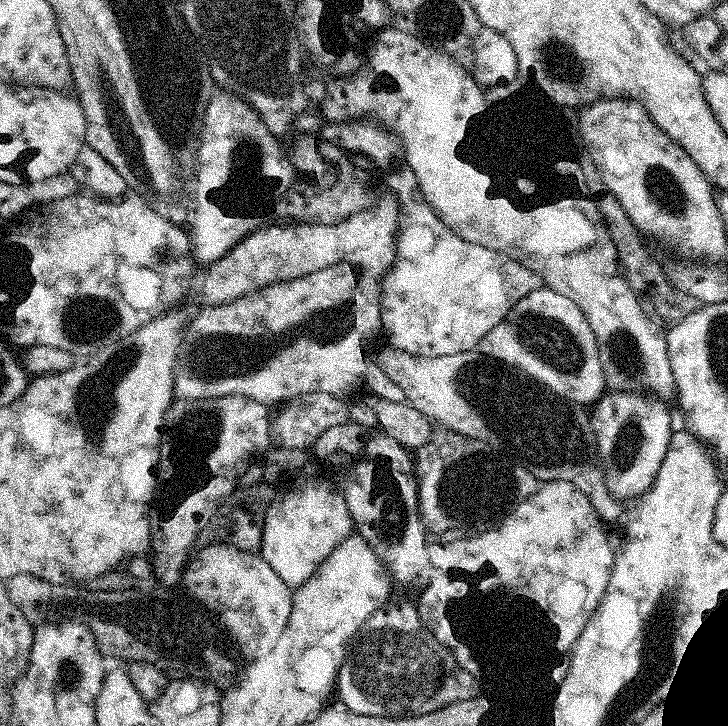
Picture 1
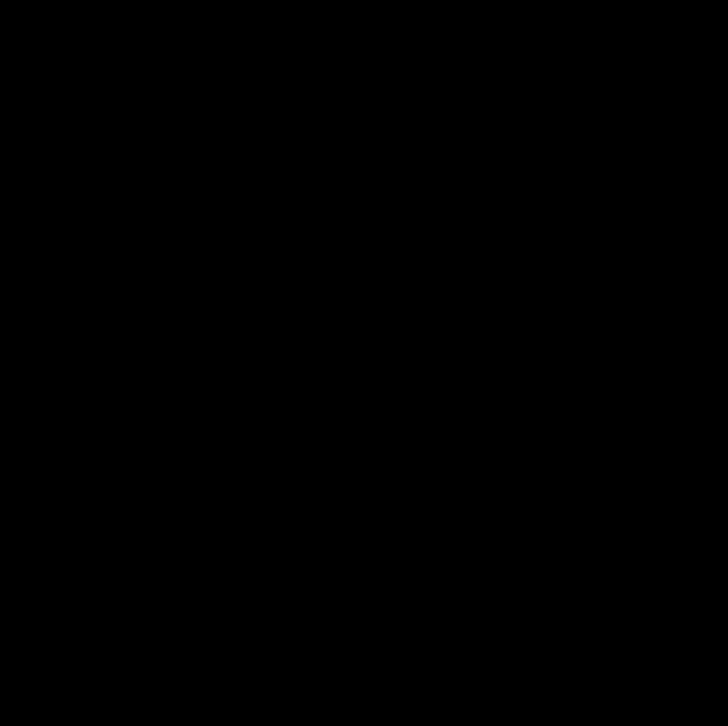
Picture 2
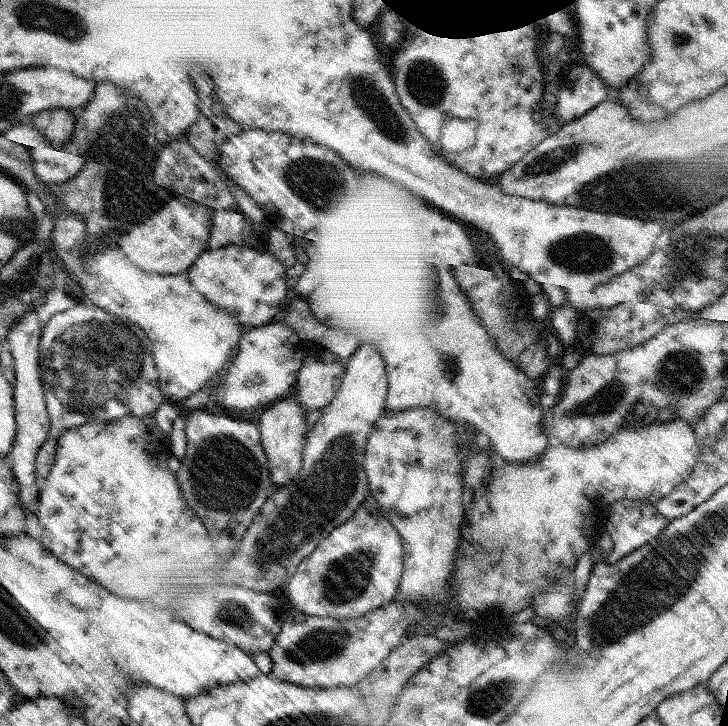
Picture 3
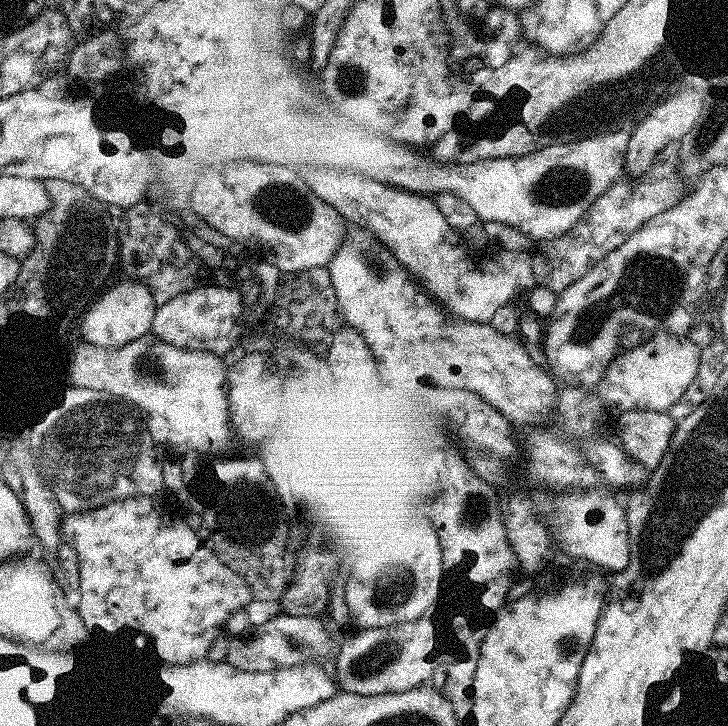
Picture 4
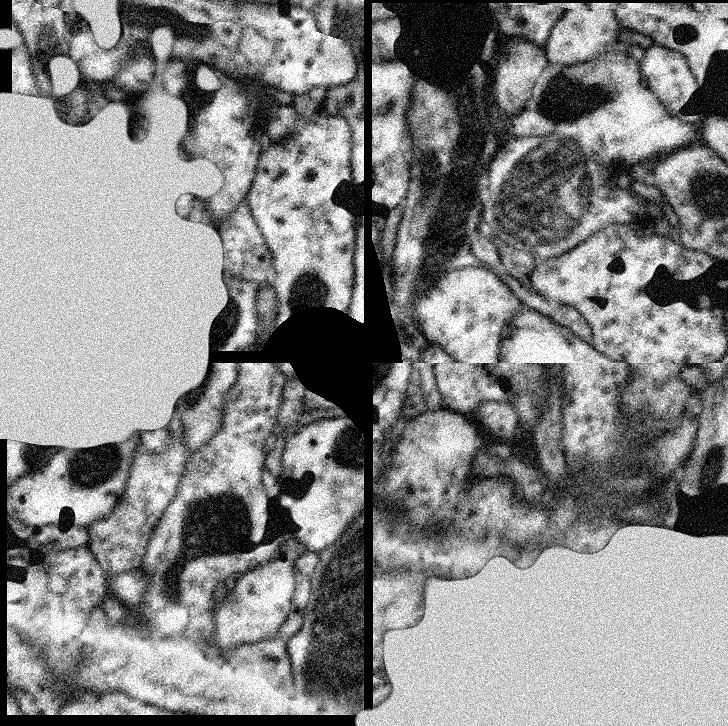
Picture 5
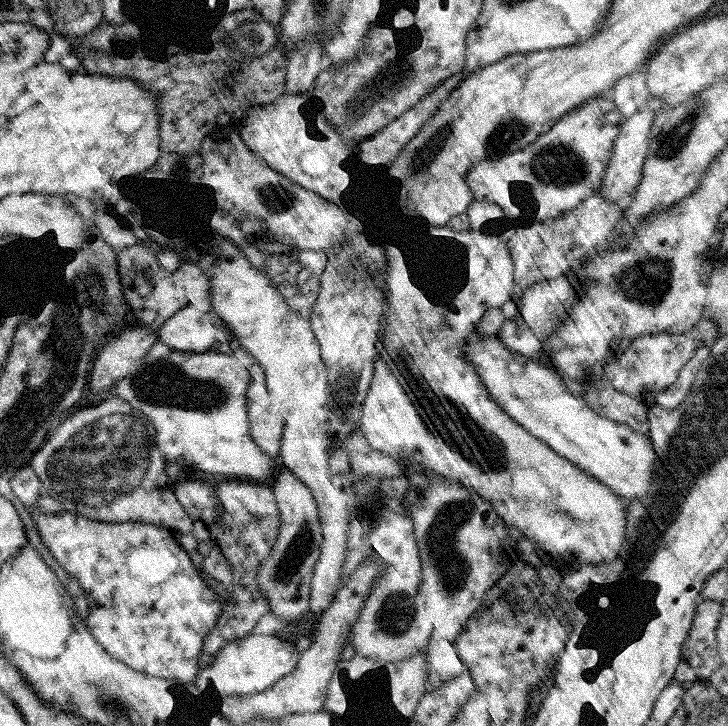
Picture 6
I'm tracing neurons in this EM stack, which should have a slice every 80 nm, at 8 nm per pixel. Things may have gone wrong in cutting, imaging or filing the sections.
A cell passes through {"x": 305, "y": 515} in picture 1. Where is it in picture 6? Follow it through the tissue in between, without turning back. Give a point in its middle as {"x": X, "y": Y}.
{"x": 198, "y": 328}

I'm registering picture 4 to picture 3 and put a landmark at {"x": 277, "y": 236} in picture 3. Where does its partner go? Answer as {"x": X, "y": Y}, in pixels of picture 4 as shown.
{"x": 226, "y": 270}

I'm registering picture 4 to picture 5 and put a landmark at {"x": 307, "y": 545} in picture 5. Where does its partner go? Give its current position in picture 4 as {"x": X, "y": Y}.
{"x": 726, "y": 344}

